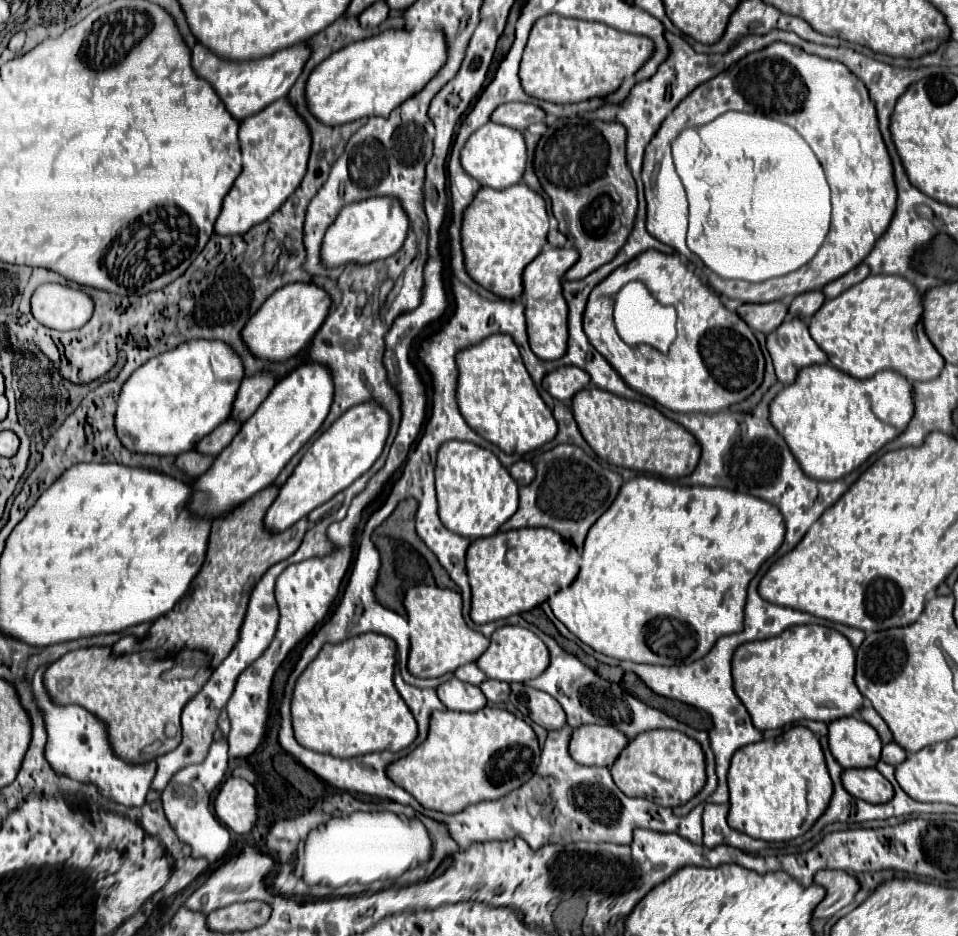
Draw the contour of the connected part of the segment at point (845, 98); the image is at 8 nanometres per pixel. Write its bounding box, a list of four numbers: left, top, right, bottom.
[642,42,898,304]

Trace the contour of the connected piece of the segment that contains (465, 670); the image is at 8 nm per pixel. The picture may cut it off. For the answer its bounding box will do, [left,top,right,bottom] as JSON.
[456,664,486,686]

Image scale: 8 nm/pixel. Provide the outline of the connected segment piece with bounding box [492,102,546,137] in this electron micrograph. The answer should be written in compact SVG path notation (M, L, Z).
M510 102L510 104L502 104L494 114L492 114L492 122L496 124L504 124L504 126L512 126L516 130L521 130L525 137L525 131L530 124L534 122L544 122L546 120L546 112L540 106L534 104L524 104L524 102Z

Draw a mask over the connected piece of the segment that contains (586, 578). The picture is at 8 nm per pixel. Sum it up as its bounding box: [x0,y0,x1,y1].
[550,476,786,666]

